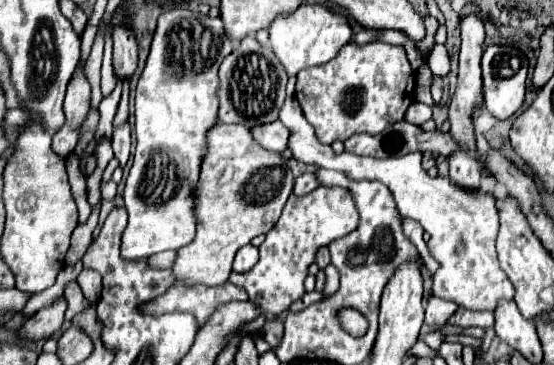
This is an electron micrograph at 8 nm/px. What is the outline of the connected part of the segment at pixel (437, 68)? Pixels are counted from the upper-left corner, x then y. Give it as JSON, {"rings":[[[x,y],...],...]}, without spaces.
{"rings":[[[435,44],[433,51],[427,59],[433,76],[446,77],[450,70],[450,58],[444,45]]]}

